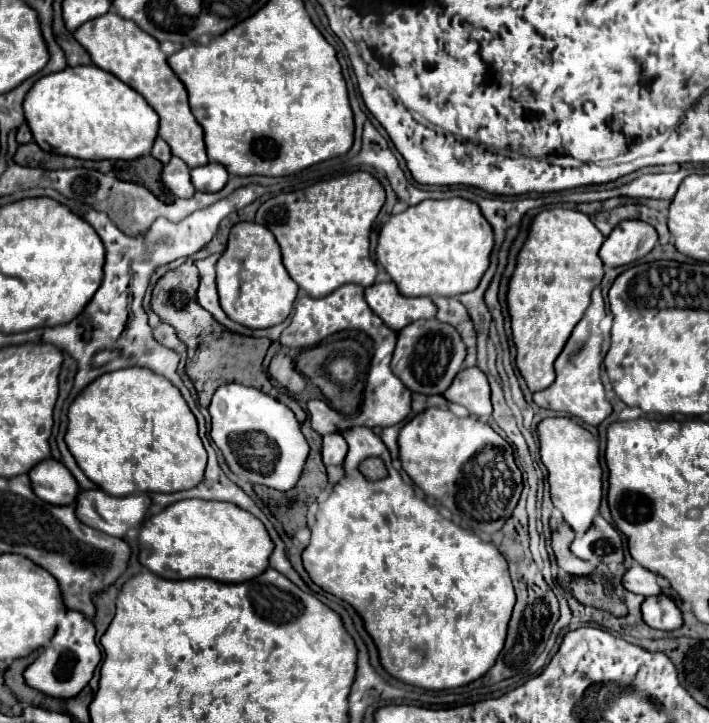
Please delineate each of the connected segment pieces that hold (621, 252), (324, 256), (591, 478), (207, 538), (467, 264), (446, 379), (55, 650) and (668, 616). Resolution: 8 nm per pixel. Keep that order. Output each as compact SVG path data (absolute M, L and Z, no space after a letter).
M640 220L620 222L600 248L604 266L624 266L644 258L658 242L656 230Z
M352 172L348 176L338 176L326 182L318 182L306 190L296 190L290 194L278 194L266 200L258 212L256 222L268 228L282 248L284 268L288 270L290 278L312 298L324 298L332 290L344 284L358 284L368 288L376 284L378 266L370 258L370 230L372 224L384 206L384 188L382 184L368 172Z
M546 418L538 424L540 456L548 468L550 496L554 506L562 512L564 520L576 534L584 534L592 526L602 502L602 466L600 466L600 442L584 426L570 418Z
M180 500L160 514L154 514L144 520L140 530L140 564L150 572L166 580L186 580L186 578L212 578L228 584L248 582L260 576L268 568L268 558L274 550L264 524L250 512L240 510L230 502L208 502L208 500Z
M446 198L424 200L418 206L410 206L404 212L394 214L380 230L376 256L404 296L458 296L474 290L480 284L490 266L492 250L494 230L482 216L478 204L464 198Z
M416 320L398 332L398 344L392 356L392 372L404 382L410 392L420 394L442 394L462 370L466 358L466 346L460 332L454 326L432 320Z
M68 610L60 624L58 624L58 632L52 638L50 646L46 646L46 650L36 658L34 664L30 664L24 672L26 684L40 690L42 694L54 696L54 698L72 698L76 696L92 678L96 666L102 660L102 652L96 646L96 630L94 624L88 622L80 612L76 610Z
M660 594L660 596L650 596L642 604L642 616L644 622L652 628L658 630L678 630L682 628L682 612L674 604L672 598Z

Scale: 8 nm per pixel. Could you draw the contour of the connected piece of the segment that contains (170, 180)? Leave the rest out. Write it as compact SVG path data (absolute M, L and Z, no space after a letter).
M176 156L164 166L162 182L178 198L192 198L192 194L196 194L196 188L192 186L192 178L190 178L190 168Z

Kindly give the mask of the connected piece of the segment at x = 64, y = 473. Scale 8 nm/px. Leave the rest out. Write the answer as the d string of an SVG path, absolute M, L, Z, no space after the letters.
M54 458L40 462L28 476L34 492L38 498L44 498L44 502L52 502L54 506L70 506L76 502L80 486L62 462Z

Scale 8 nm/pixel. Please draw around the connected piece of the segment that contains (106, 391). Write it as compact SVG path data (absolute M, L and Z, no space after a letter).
M124 368L88 384L68 410L66 444L82 472L108 494L190 490L204 478L206 450L182 394L148 368Z

